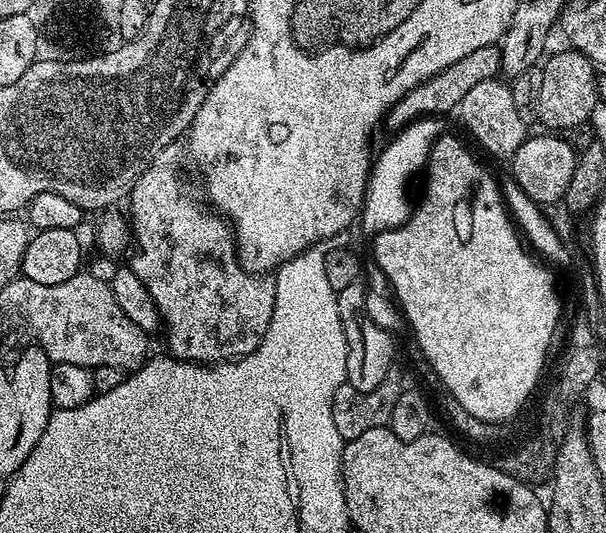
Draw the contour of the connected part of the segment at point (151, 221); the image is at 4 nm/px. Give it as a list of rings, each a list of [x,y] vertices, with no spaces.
[[[173,145],[164,147],[157,153],[150,166],[138,177],[138,181],[132,187],[127,196],[128,211],[132,214],[130,218],[130,266],[134,273],[138,275],[142,285],[146,287],[146,292],[150,293],[154,305],[162,320],[162,327],[168,330],[168,347],[173,359],[184,359],[188,363],[199,363],[201,365],[211,365],[213,363],[226,363],[234,359],[241,359],[243,355],[249,355],[262,341],[266,329],[272,320],[274,313],[274,297],[276,296],[276,280],[268,275],[252,275],[244,270],[240,263],[240,257],[236,250],[236,241],[234,238],[234,228],[223,215],[210,209],[207,202],[196,200],[196,195],[190,188],[184,184],[184,175],[180,172],[180,151],[179,146]]]

